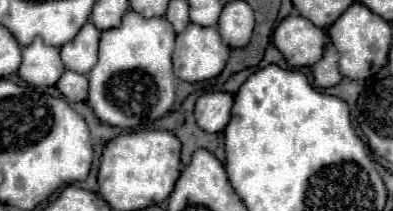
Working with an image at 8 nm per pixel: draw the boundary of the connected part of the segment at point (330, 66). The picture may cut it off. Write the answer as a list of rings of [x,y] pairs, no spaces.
[[[326,45],[324,49],[324,57],[312,67],[314,73],[314,83],[316,87],[332,87],[338,85],[342,81],[342,75],[338,71],[338,51],[334,49],[334,45]]]

